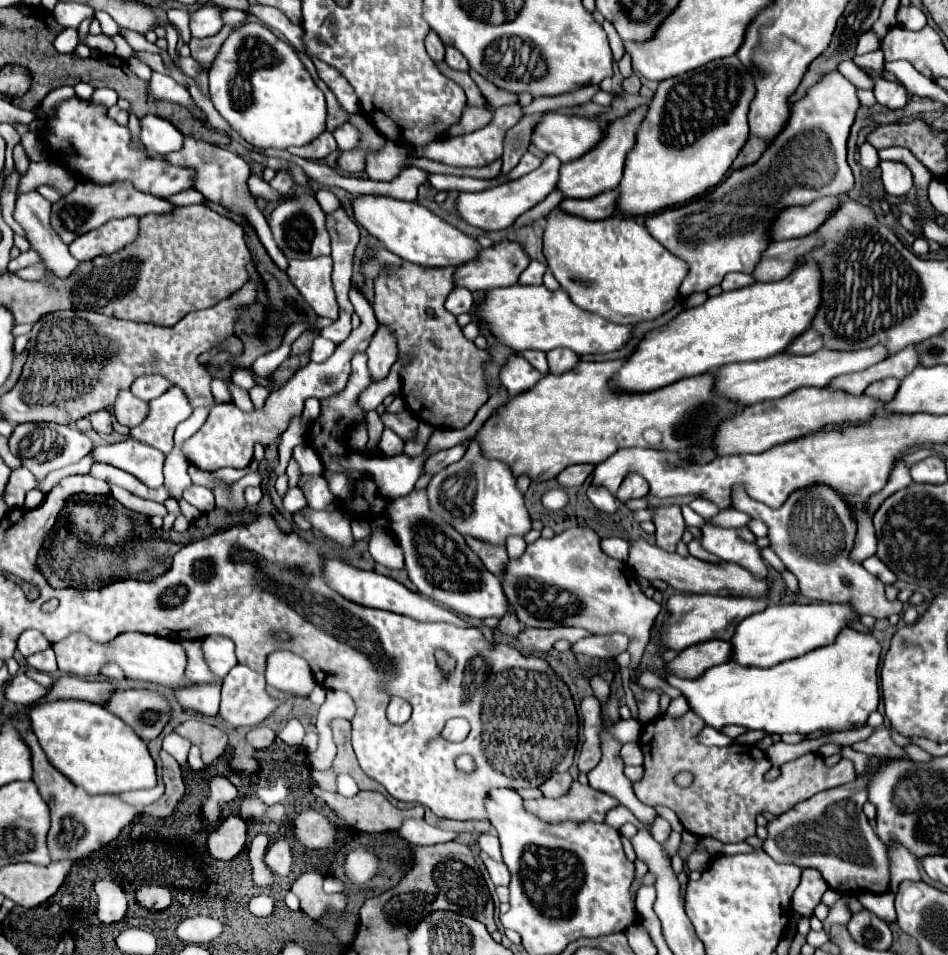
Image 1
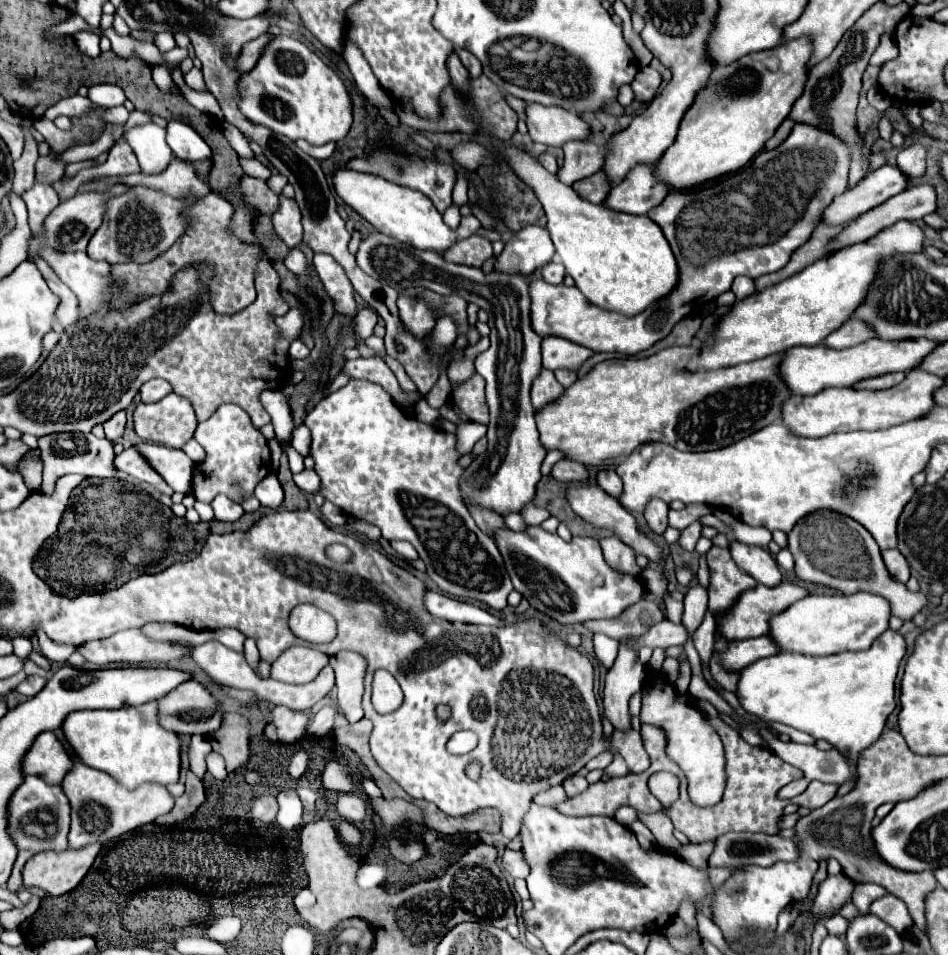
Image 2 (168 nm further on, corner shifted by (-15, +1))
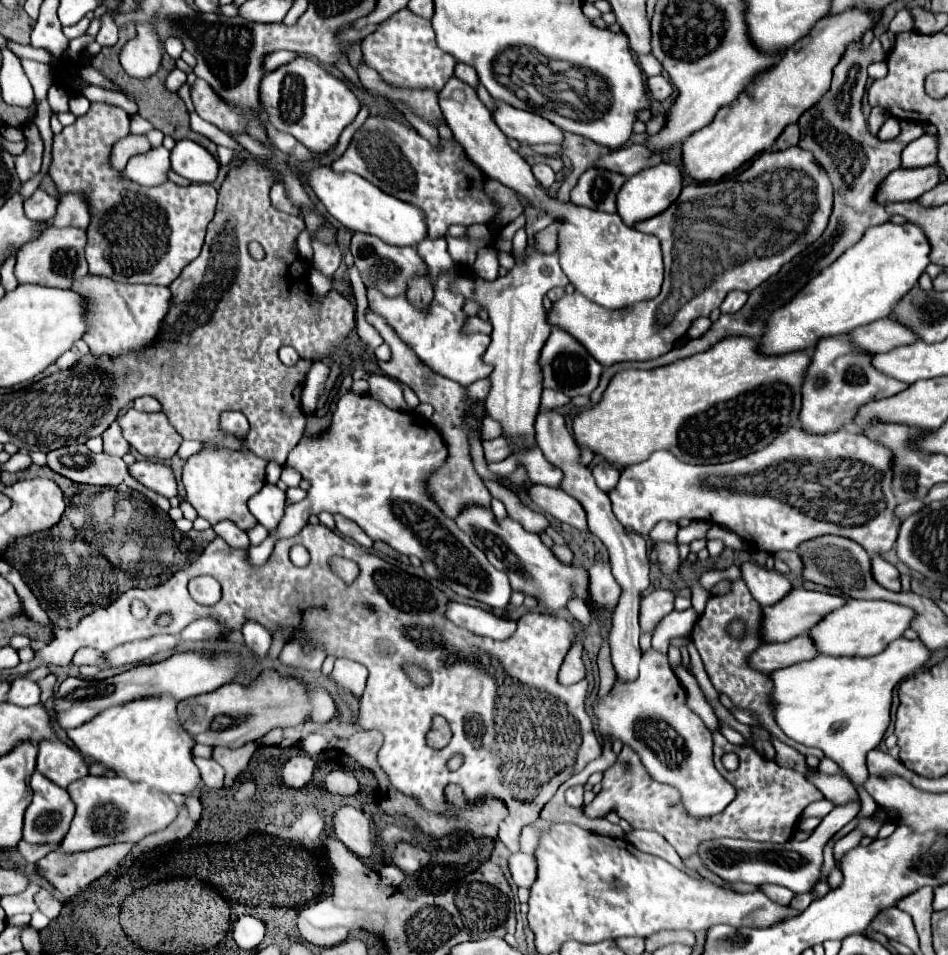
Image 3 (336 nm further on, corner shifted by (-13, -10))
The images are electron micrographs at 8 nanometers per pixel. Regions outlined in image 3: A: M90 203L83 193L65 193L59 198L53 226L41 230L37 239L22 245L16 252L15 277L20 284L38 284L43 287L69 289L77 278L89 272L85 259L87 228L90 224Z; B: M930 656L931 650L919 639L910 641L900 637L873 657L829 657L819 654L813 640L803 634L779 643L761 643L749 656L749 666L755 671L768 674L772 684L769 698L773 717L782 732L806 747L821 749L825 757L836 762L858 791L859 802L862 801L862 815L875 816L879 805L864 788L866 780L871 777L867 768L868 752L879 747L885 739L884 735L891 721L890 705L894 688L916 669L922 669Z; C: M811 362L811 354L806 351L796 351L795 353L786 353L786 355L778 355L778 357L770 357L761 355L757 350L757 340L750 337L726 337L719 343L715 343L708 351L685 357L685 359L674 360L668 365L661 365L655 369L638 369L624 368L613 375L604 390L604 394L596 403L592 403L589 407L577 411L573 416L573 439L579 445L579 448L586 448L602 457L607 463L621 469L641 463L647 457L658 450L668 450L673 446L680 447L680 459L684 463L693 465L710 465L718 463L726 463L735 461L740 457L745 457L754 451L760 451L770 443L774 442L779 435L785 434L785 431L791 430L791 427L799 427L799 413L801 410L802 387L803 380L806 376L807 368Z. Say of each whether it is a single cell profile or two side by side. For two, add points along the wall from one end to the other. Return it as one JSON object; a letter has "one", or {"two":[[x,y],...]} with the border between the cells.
{"A":{"two":[[53,226],[77,225],[86,228]]},"B":{"two":[[818,654],[807,660],[777,668],[768,674]]},"C":"one"}

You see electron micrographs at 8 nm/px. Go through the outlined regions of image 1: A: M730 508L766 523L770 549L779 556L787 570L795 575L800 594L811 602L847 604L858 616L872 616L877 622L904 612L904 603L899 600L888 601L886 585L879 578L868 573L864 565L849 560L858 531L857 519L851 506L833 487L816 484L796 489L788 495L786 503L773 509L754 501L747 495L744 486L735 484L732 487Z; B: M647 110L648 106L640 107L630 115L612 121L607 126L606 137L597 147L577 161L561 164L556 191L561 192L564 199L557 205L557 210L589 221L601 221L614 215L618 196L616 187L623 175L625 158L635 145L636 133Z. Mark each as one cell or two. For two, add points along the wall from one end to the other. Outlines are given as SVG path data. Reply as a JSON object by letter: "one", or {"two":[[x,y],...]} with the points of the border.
{"A":"one","B":{"two":[[615,190],[606,190],[591,198],[564,198]]}}

